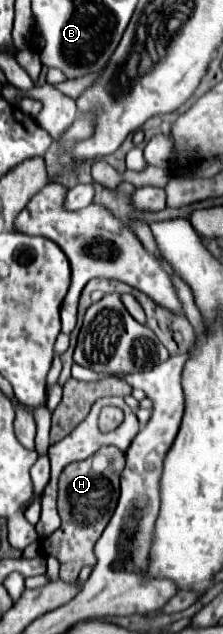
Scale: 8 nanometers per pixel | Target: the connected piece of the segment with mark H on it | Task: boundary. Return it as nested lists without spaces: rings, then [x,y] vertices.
[[[115,450],[111,456],[91,456],[83,462],[69,464],[59,476],[59,516],[61,526],[47,540],[41,540],[43,554],[55,556],[61,564],[59,576],[61,580],[73,582],[79,576],[79,570],[85,564],[95,564],[97,558],[93,554],[93,546],[103,534],[109,518],[119,500],[119,474],[125,466],[125,454]]]

